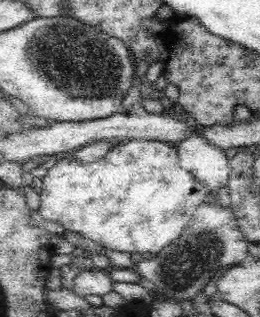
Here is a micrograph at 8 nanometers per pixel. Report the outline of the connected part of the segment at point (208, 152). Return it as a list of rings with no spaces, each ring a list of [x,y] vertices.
[[[195,131],[191,137],[179,141],[176,145],[176,150],[179,166],[191,173],[191,176],[197,182],[203,184],[209,192],[217,194],[221,188],[228,186],[229,177],[231,176],[229,159],[226,157],[223,149],[211,145],[200,133],[196,133]]]

